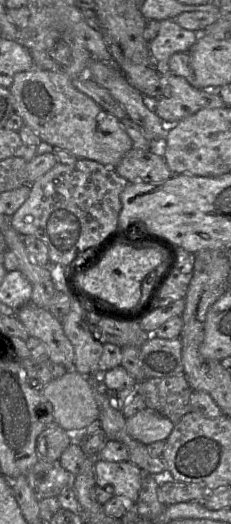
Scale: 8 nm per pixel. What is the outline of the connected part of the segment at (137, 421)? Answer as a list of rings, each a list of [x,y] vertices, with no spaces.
[[[148,407],[126,419],[128,434],[144,445],[165,441],[173,427],[174,424],[167,417]]]

